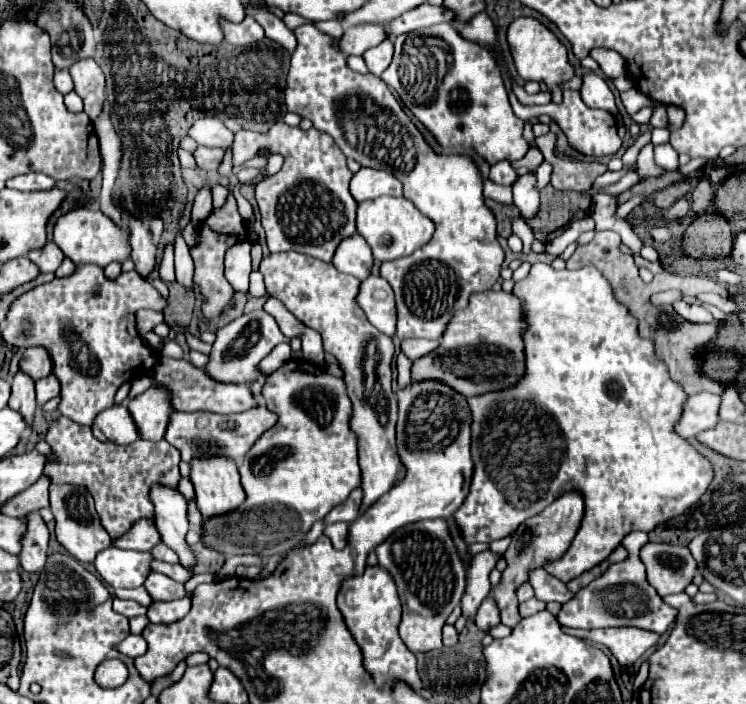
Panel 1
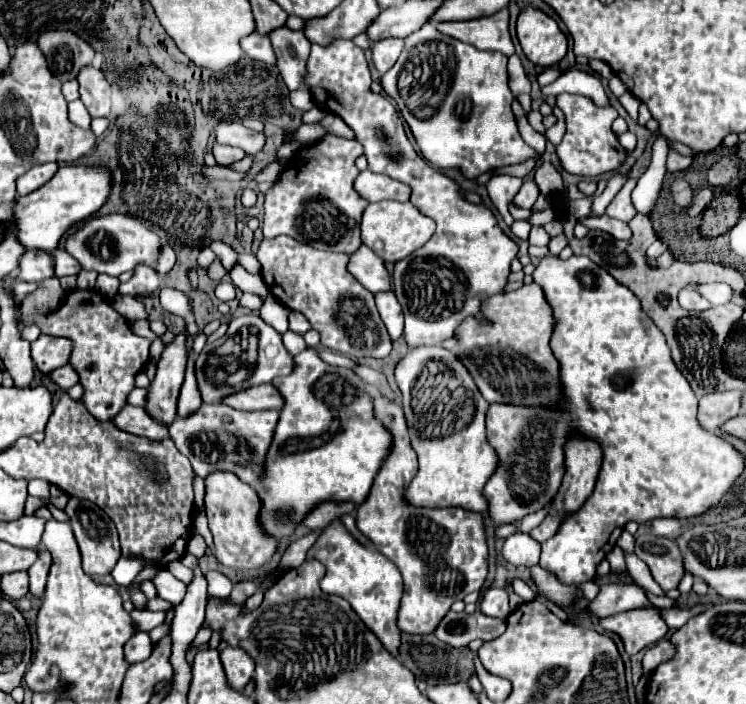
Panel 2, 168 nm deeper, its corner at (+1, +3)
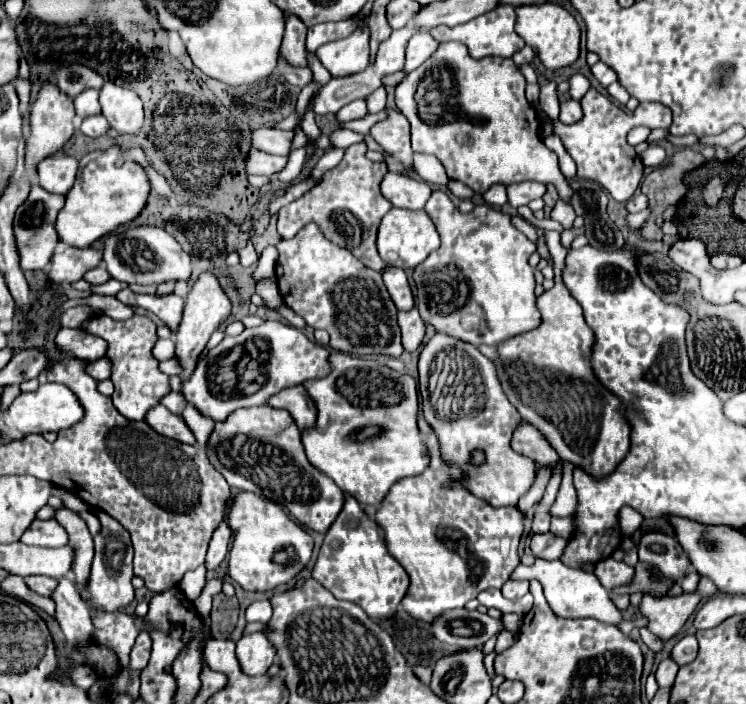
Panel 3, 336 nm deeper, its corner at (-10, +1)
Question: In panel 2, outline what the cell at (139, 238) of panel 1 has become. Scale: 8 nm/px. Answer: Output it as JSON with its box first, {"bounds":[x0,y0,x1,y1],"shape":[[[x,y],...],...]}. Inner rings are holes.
{"bounds":[119,264,159,296],"shape":[[[137,264],[135,270],[133,270],[133,278],[125,284],[119,286],[119,294],[131,294],[131,296],[137,296],[137,294],[149,294],[153,290],[159,288],[159,274],[153,266],[147,266],[147,264]]]}

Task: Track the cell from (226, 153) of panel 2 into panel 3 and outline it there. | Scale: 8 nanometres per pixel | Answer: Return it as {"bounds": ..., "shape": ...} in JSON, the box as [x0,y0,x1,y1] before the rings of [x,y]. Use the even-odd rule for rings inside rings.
{"bounds":[246,150,288,176],"shape":[[[252,150],[248,154],[248,164],[246,170],[248,174],[262,174],[262,176],[274,176],[280,170],[284,170],[288,158],[286,156],[272,156],[272,154],[264,154],[260,150]]]}

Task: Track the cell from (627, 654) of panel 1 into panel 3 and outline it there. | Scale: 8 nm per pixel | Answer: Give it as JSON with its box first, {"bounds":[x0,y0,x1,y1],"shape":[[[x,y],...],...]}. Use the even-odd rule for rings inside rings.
{"bounds":[640,576,718,640],"shape":[[[700,576],[698,588],[694,592],[682,592],[680,596],[668,596],[662,600],[644,596],[640,610],[650,620],[648,630],[652,630],[662,640],[670,640],[686,624],[690,614],[698,608],[700,600],[712,598],[716,592],[718,592],[716,584]]]}

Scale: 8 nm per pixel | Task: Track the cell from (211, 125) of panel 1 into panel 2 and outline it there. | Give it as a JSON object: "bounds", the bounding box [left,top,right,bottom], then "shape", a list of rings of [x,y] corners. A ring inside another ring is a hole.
{"bounds":[215,122,265,154],"shape":[[[239,122],[217,124],[215,126],[215,140],[219,144],[237,146],[237,148],[245,150],[247,154],[257,154],[265,144],[265,136],[261,132],[253,132],[245,126],[241,126]]]}

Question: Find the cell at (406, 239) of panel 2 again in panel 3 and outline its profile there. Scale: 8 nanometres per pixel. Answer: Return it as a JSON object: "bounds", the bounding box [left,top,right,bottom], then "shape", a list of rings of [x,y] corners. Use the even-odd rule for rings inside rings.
{"bounds":[378,208,440,270],"shape":[[[392,208],[382,218],[382,224],[378,230],[378,252],[386,264],[402,268],[402,270],[416,268],[438,246],[440,246],[440,236],[424,210],[408,212],[404,208]]]}

